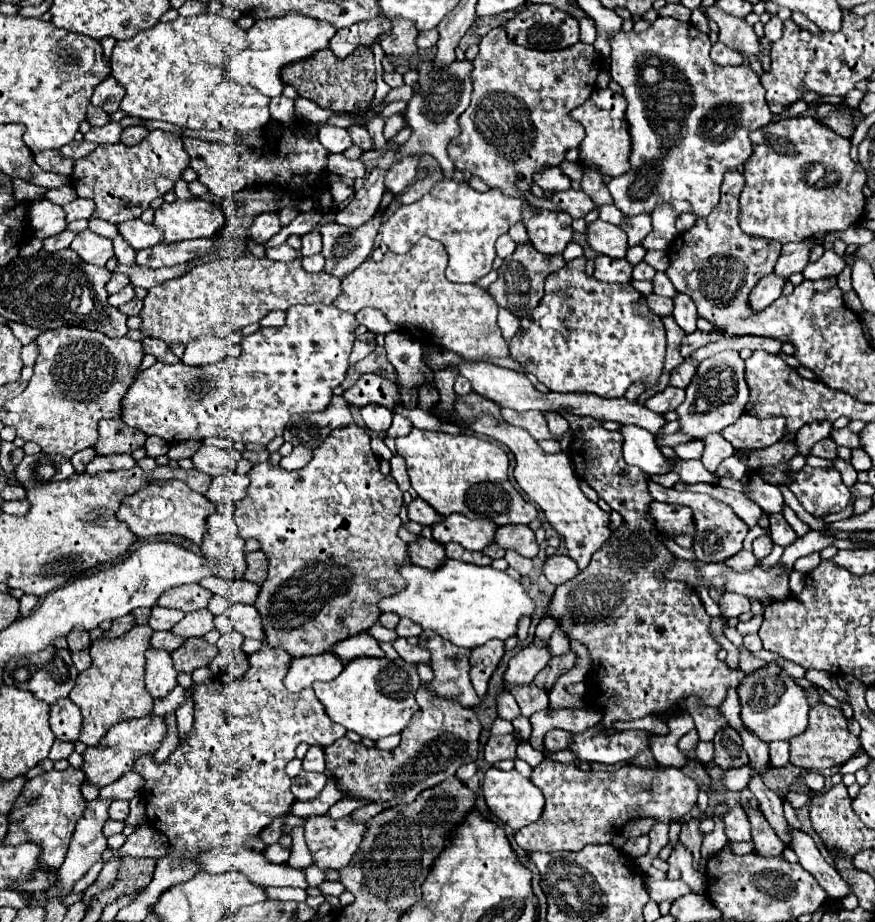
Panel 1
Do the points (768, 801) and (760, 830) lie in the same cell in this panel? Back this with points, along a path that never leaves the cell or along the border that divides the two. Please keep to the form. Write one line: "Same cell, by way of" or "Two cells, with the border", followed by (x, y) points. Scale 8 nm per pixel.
Two cells, with the border (758, 808), (765, 815), (767, 822), (773, 827), (775, 834), (777, 834), (786, 847)

